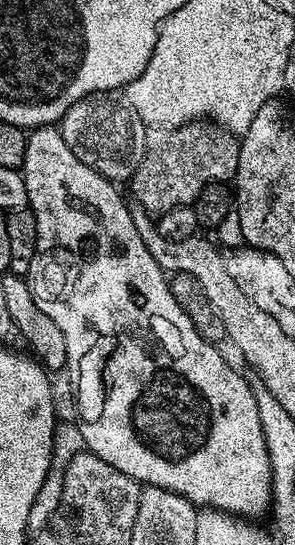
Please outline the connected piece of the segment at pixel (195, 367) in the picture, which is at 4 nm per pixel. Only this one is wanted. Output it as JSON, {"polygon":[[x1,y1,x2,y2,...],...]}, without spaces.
{"polygon":[[42,125,34,128,33,133,28,134,23,145,23,178,27,195,29,196,28,208,32,209,37,220,37,249,33,252,33,258,29,264,27,280,29,291,35,307,51,319,51,323,63,335,63,343,66,347,65,360,68,372,73,372,73,389,77,392,77,415,83,439,84,448,93,453,103,463,111,463,115,471,121,471,132,481,145,487,164,489,176,493,178,497,186,497,189,504,194,507,208,507,213,511,220,511,226,515,236,515,241,519,253,519,260,513,270,512,273,501,273,472,269,462,269,452,265,446,263,427,259,419,259,407,257,406,257,393,252,389,231,366,225,362,225,357,220,353,218,346,211,341,205,341,199,331,187,319,187,315,175,303,175,295,169,290,169,277,166,270,151,259,143,239,139,239,139,231,135,231,135,223,131,219,129,205,121,199,120,193,110,178,99,175,87,163,83,163,67,147,60,128,53,125]]}

